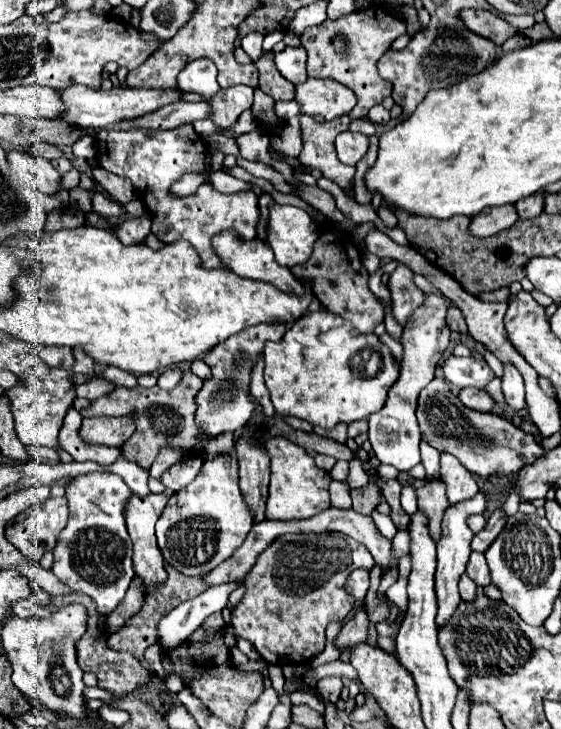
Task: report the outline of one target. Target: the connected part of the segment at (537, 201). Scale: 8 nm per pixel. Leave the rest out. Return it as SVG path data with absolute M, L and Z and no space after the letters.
M537 192L537 194L517 202L515 208L517 208L517 214L519 214L521 220L523 218L535 218L535 216L539 216L543 212L543 196Z

